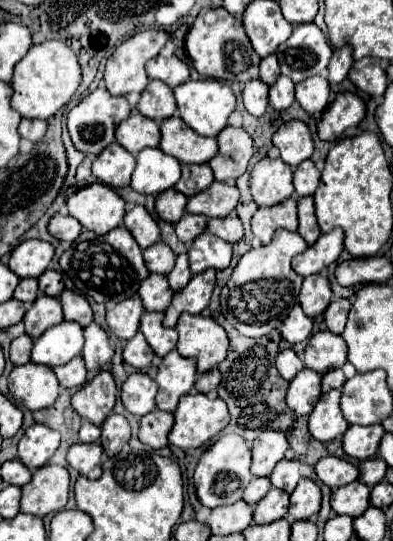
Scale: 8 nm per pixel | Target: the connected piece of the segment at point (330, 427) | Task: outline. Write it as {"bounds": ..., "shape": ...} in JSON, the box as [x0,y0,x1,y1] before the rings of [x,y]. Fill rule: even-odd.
{"bounds":[309,389,349,443],"shape":[[[339,389],[323,393],[319,397],[319,403],[315,405],[313,413],[309,415],[309,433],[321,443],[333,441],[335,437],[343,435],[349,427],[349,423],[341,415],[339,399],[341,399]]]}

